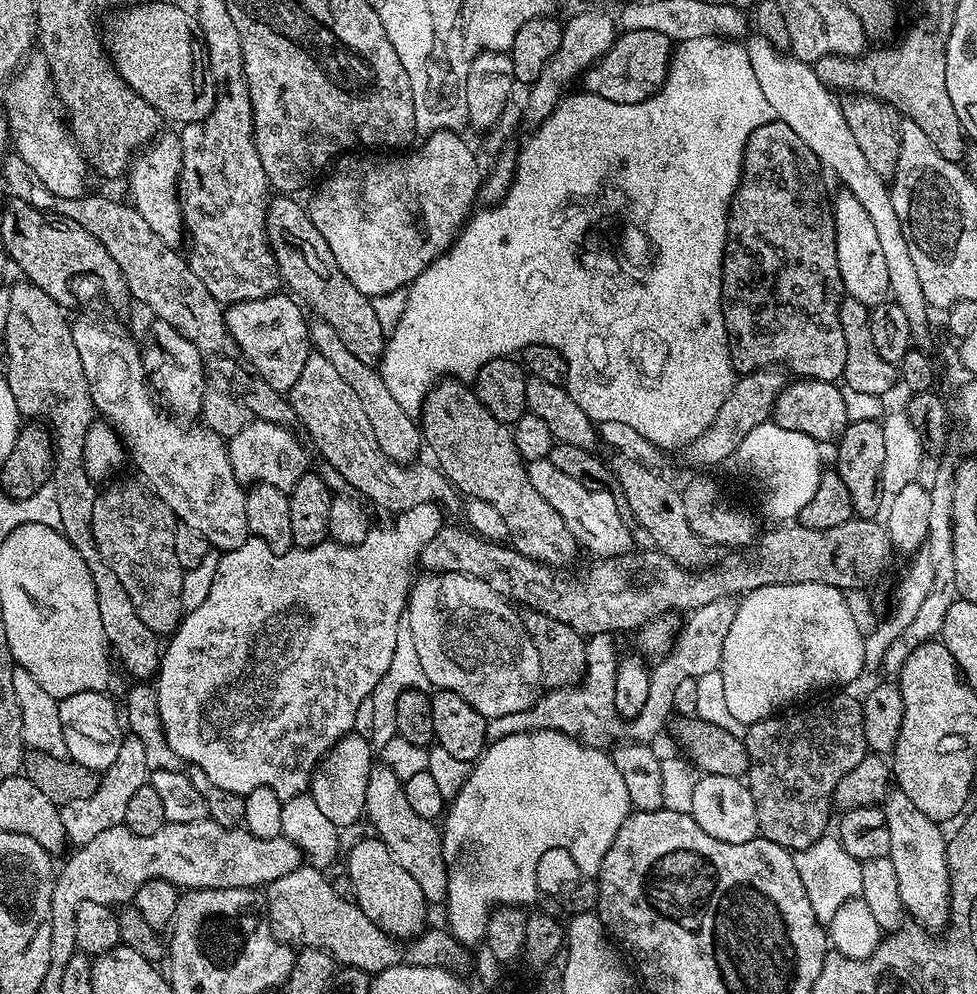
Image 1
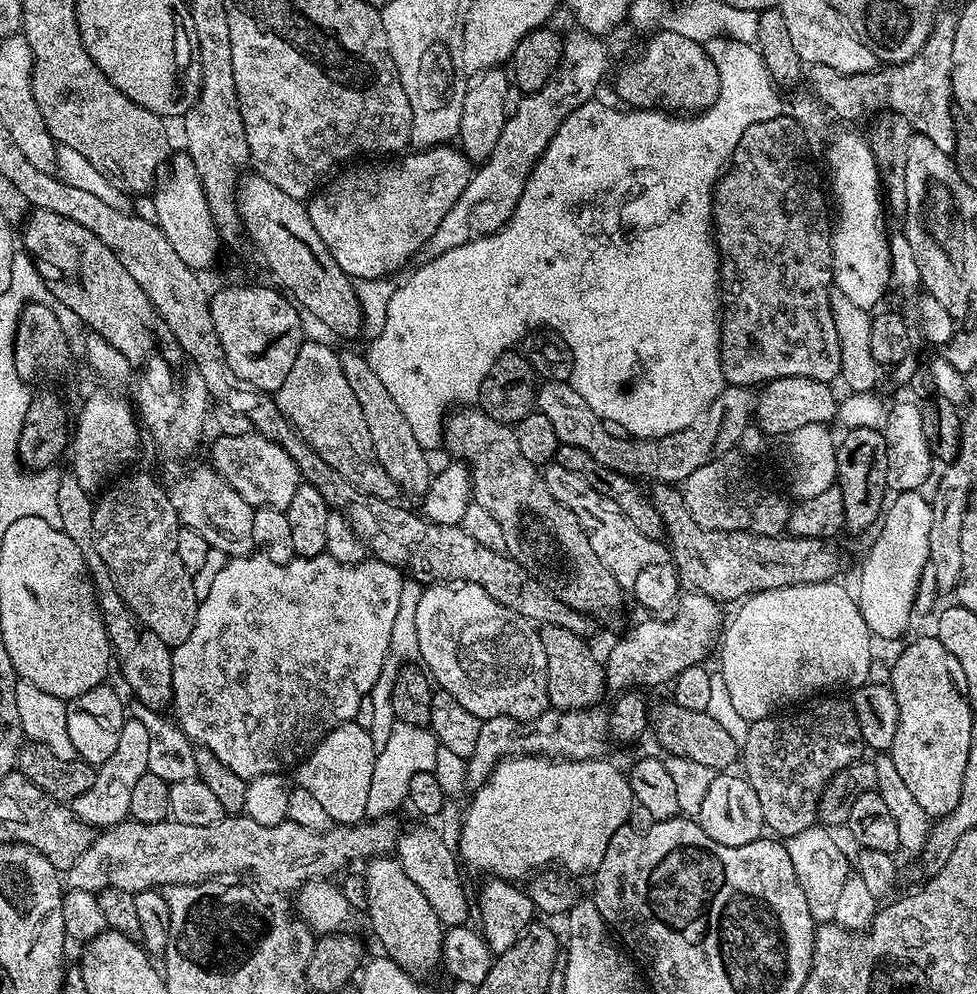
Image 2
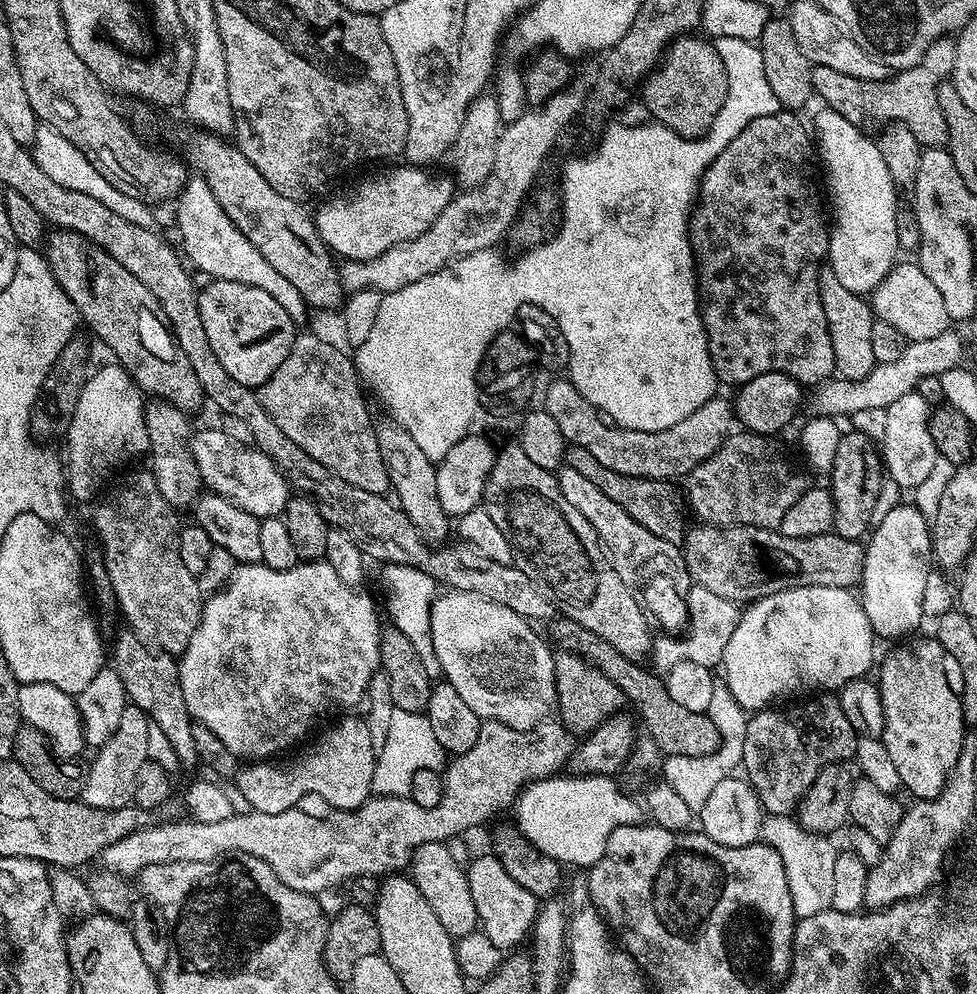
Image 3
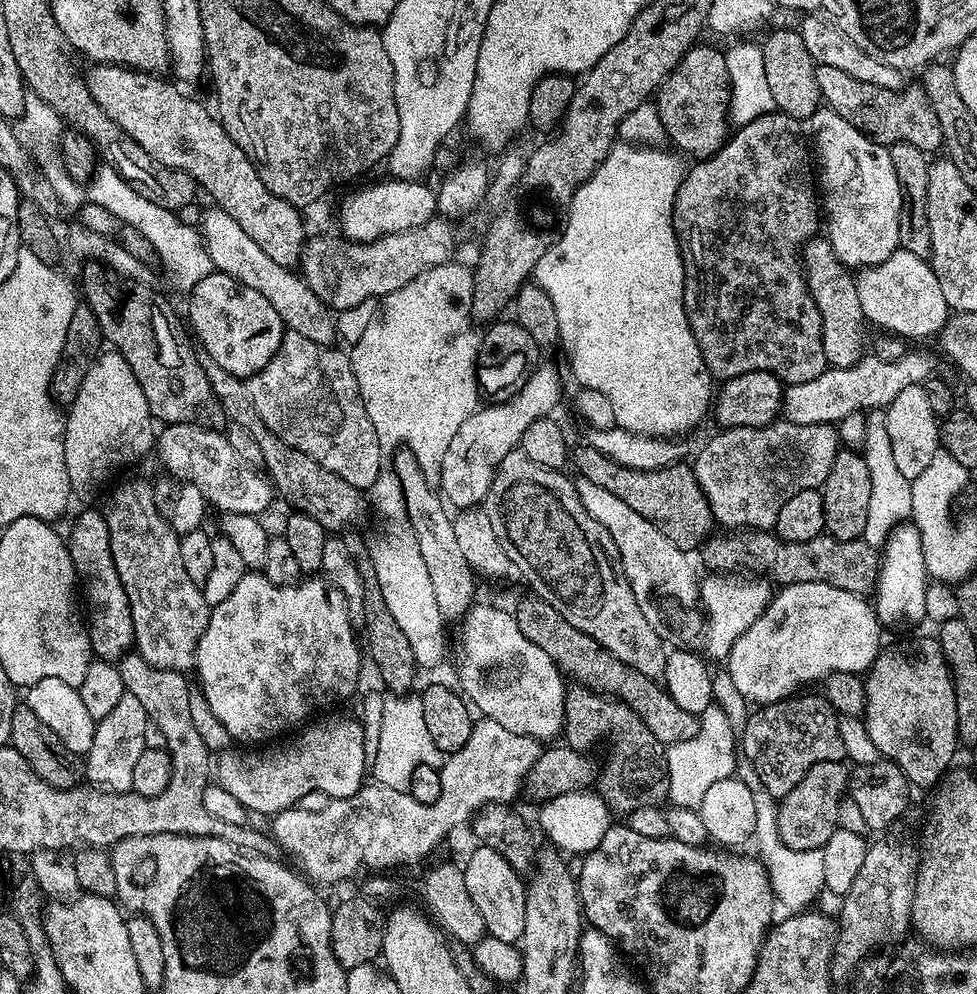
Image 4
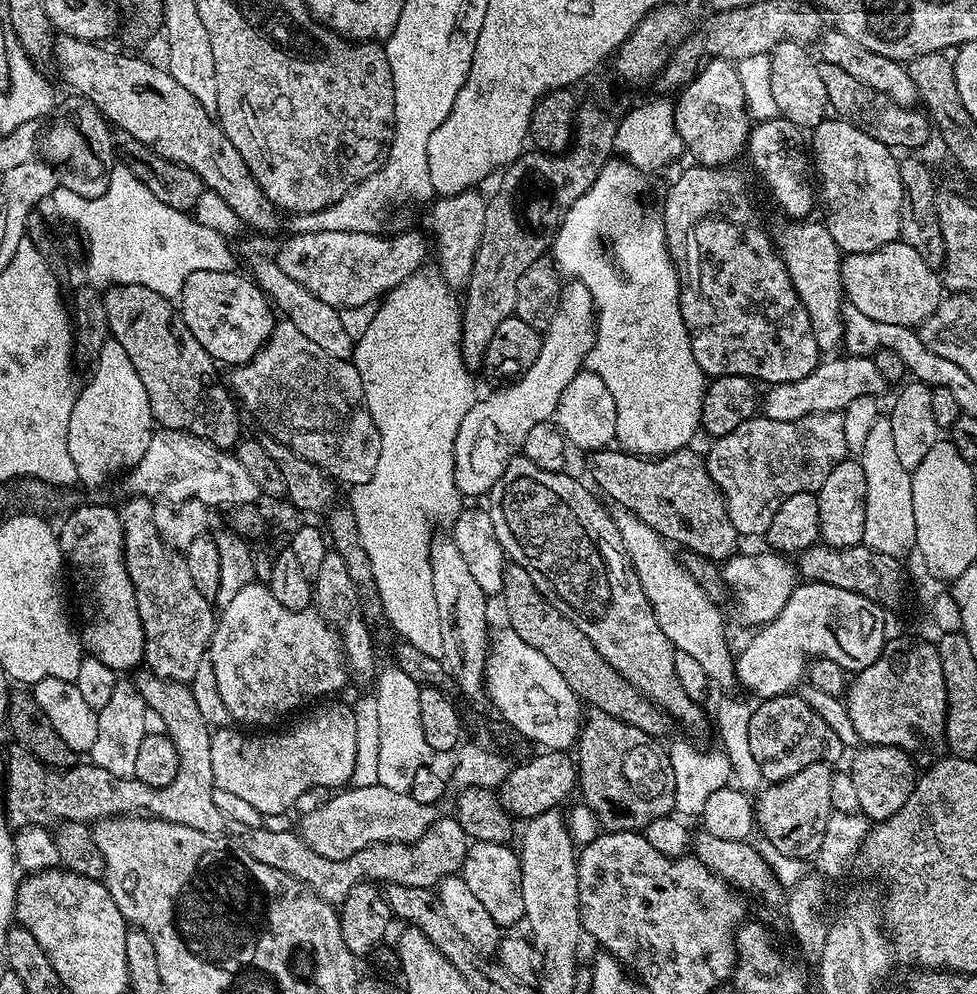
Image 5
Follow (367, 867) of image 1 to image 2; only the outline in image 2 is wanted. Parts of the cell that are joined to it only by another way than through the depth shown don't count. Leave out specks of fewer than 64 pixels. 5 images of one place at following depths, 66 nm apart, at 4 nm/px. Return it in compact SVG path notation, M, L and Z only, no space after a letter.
M388 854L381 855L368 860L366 867L362 872L368 899L366 914L372 923L373 934L384 947L383 955L393 960L409 976L428 978L424 976L430 975L442 964L440 955L446 929L440 923L438 914L434 914L430 902L426 902L422 890L414 886L414 882L406 875L406 870L402 870L399 859Z

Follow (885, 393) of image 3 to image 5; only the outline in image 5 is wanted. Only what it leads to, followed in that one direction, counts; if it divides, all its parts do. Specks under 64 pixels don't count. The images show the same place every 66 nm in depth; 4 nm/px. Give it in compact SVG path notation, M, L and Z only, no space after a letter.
M845 355L840 358L824 358L806 378L798 378L798 382L782 382L773 384L767 389L762 400L763 415L778 422L794 422L798 418L806 418L819 412L843 413L844 408L851 406L855 400L863 396L876 396L886 387L884 376L878 372L875 359L870 356Z

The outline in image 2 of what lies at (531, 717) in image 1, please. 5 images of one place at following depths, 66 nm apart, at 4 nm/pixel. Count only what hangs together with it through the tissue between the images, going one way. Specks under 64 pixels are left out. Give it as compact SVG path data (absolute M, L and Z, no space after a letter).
M549 708L537 720L533 721L534 738L530 734L514 737L518 722L505 716L481 721L474 754L466 765L467 785L472 788L480 787L488 780L488 776L501 760L515 754L532 751L535 755L567 760L590 760L601 757L606 748L605 742L608 742L610 734L608 715L604 710L601 710L595 708L560 712Z

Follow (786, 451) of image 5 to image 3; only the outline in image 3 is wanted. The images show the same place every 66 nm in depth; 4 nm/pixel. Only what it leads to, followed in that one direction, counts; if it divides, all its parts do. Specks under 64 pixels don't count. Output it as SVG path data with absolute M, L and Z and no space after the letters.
M747 430L737 431L686 477L687 503L690 508L692 503L704 524L745 524L779 529L786 510L798 502L800 495L809 488L810 480L791 472L782 461L772 460L772 443L769 437L755 436Z

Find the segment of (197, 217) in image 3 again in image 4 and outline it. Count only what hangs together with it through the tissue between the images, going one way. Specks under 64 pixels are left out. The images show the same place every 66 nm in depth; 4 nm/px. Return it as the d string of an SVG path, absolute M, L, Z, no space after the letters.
M215 206L209 209L198 228L202 233L204 251L212 259L213 269L242 282L242 286L250 286L250 290L258 290L258 294L262 294L262 298L266 298L266 302L270 302L270 306L278 310L278 316L282 318L287 331L305 335L319 345L333 345L338 338L335 317L328 306L310 290L303 277L293 269L278 266L278 262L269 258L259 248L258 242L254 242L254 238L250 238L250 234L246 234L246 230L242 230L242 226L234 222L234 218L230 218L230 214Z

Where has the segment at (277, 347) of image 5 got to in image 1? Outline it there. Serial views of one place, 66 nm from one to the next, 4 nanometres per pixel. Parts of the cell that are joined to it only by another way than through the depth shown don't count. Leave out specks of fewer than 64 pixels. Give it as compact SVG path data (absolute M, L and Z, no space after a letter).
M313 351L306 358L306 366L302 366L298 382L294 382L290 399L303 431L308 431L313 446L320 451L319 459L334 466L353 493L361 492L356 494L369 496L378 507L385 508L391 514L409 512L414 506L433 501L447 506L458 500L456 489L449 484L444 473L431 463L413 462L405 466L394 463L382 454L374 438L374 430L370 430L366 413L362 411L362 406L358 406L358 398L354 398L354 390L346 386L337 368L321 352Z

